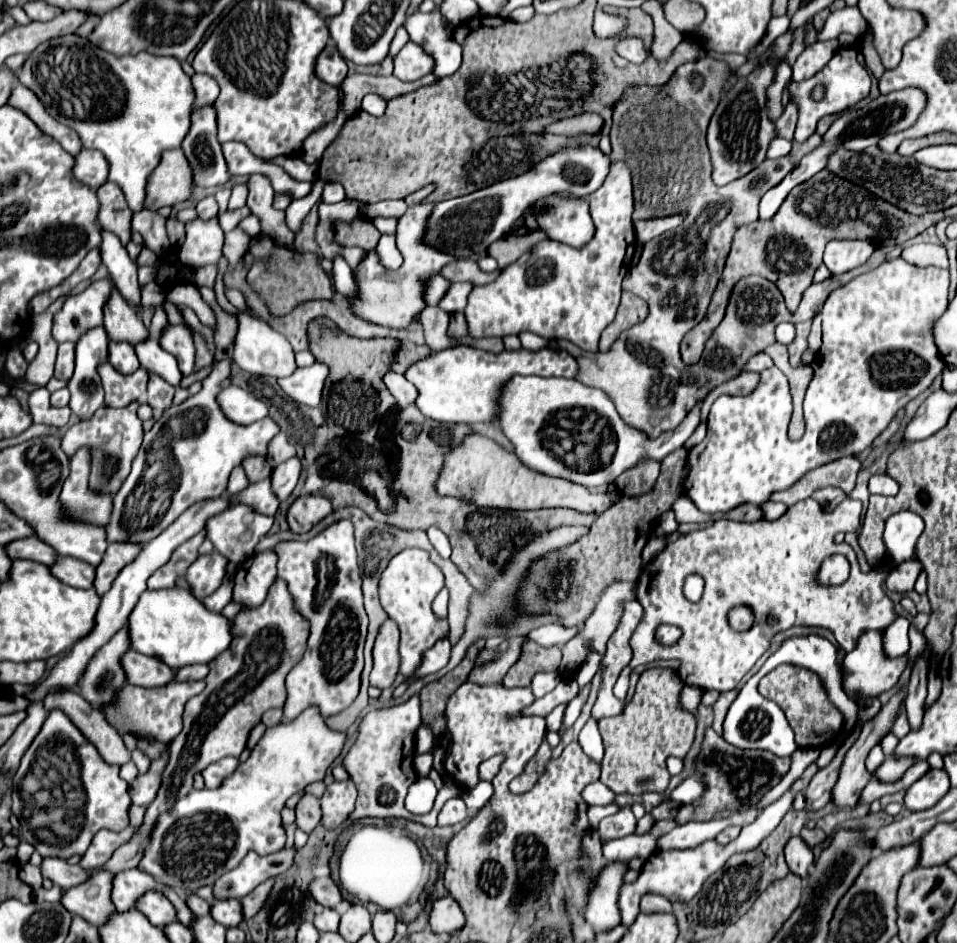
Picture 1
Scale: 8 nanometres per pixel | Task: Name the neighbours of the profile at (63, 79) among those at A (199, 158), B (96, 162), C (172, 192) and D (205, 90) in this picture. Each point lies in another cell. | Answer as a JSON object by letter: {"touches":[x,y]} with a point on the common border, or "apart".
{"A":{"touches":[188,130]},"B":{"touches":[103,156]},"C":{"touches":[153,171]},"D":{"touches":[193,92]}}

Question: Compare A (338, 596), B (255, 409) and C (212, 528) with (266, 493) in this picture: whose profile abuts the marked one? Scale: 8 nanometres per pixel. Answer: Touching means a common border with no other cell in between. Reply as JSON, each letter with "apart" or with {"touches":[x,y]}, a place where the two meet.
{"A":"apart","B":"apart","C":{"touches":[252,509]}}

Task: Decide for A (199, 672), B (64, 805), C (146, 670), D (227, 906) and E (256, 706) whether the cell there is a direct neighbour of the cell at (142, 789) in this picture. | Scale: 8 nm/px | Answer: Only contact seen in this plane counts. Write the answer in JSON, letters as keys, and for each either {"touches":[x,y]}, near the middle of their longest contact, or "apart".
{"A":"apart","B":{"touches":[129,794]},"C":"apart","D":"apart","E":{"touches":[161,779]}}

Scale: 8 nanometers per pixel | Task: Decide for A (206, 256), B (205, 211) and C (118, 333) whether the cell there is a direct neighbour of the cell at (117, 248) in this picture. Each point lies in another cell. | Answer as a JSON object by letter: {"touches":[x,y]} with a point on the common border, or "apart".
{"A":"apart","B":"apart","C":{"touches":[122,296]}}

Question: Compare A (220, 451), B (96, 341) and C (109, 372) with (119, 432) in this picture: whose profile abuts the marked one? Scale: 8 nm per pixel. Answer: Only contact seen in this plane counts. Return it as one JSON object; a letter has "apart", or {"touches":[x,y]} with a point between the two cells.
{"A":{"touches":[131,465]},"B":{"touches":[92,416]},"C":{"touches":[122,406]}}

